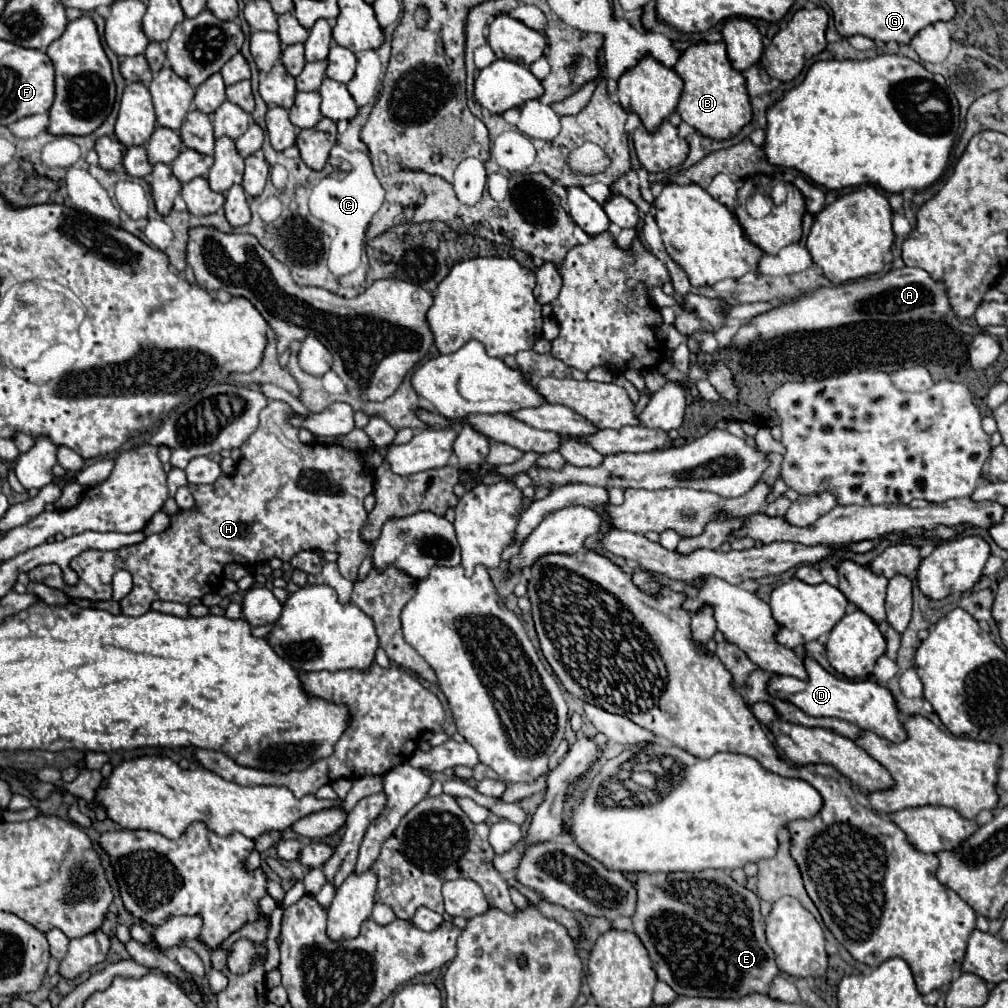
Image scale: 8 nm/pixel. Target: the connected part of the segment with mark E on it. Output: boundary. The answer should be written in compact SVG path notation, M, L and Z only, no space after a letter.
M701 870L695 874L689 872L673 872L673 874L639 874L637 882L635 882L639 900L637 900L637 910L633 916L633 924L635 924L635 934L639 936L639 940L643 942L643 946L649 952L649 958L657 970L657 976L661 982L669 984L677 994L681 996L707 996L707 998L741 998L753 992L759 994L767 994L771 982L775 980L775 976L779 976L779 968L775 964L775 952L771 950L771 946L765 940L765 918L759 912L759 898L747 890L745 886L739 886L731 876L727 876L725 870Z

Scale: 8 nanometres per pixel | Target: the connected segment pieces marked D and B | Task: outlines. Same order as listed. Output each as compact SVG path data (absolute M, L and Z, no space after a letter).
M805 656L803 660L805 670L807 670L807 680L797 680L793 676L773 676L767 684L767 692L771 696L777 696L779 700L791 702L793 706L801 708L809 716L829 716L829 718L839 718L845 722L851 722L859 726L861 730L871 730L881 738L887 738L891 742L903 742L907 738L903 724L899 722L899 712L895 706L895 700L891 692L871 680L865 682L853 682L845 678L837 678L829 674L817 660Z
M701 42L689 46L681 54L673 70L679 74L679 78L685 84L677 106L677 114L697 132L713 140L727 140L729 136L735 136L745 124L751 122L753 112L745 88L745 78L741 72L733 70L723 42L715 42L715 44Z

